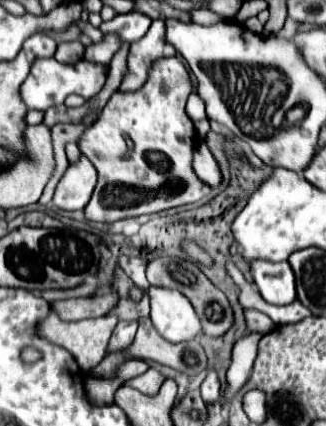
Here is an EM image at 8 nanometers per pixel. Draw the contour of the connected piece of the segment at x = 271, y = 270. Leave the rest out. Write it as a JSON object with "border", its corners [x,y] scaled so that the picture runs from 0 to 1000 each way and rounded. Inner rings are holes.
{"border":[[[779,608],[767,617],[779,664],[822,711],[871,716],[890,707],[908,707],[908,664],[902,664],[902,636],[883,613],[840,617],[816,608]]]}

